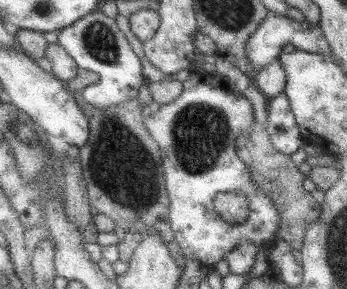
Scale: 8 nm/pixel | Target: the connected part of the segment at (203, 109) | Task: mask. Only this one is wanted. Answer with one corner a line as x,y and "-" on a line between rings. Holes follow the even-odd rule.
188,73
187,78
182,81
181,93
175,101
168,104
149,102
147,106
142,107
141,116
149,136
155,141
161,155
163,179
170,201
168,222
173,235
172,245
181,249
181,255
186,261
199,261
211,268
225,253
229,253
235,245
243,241
261,246
276,236
280,217
272,201
251,182
247,166
235,153
237,136
243,131
247,132
255,121
251,103
234,89
231,83
217,73
-
220,191
235,191
246,196
250,212
241,227
223,221
213,210
211,204
213,197

